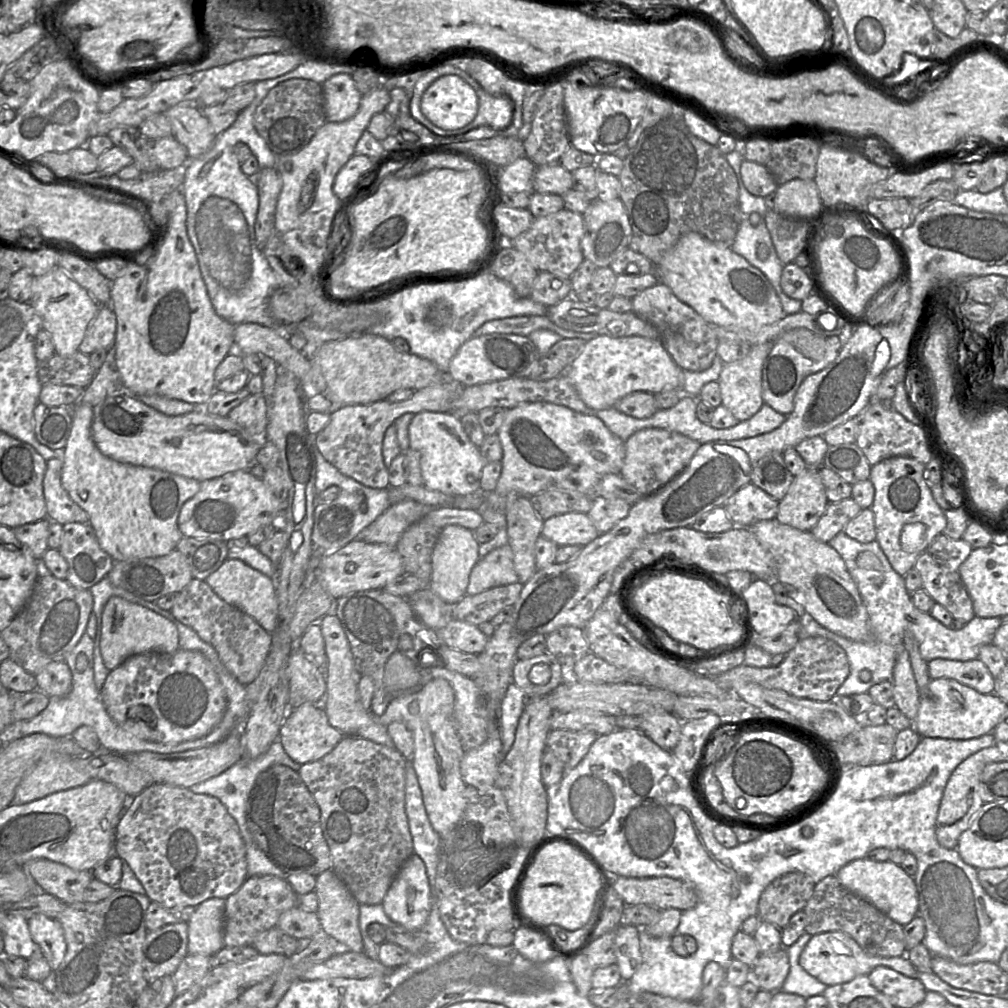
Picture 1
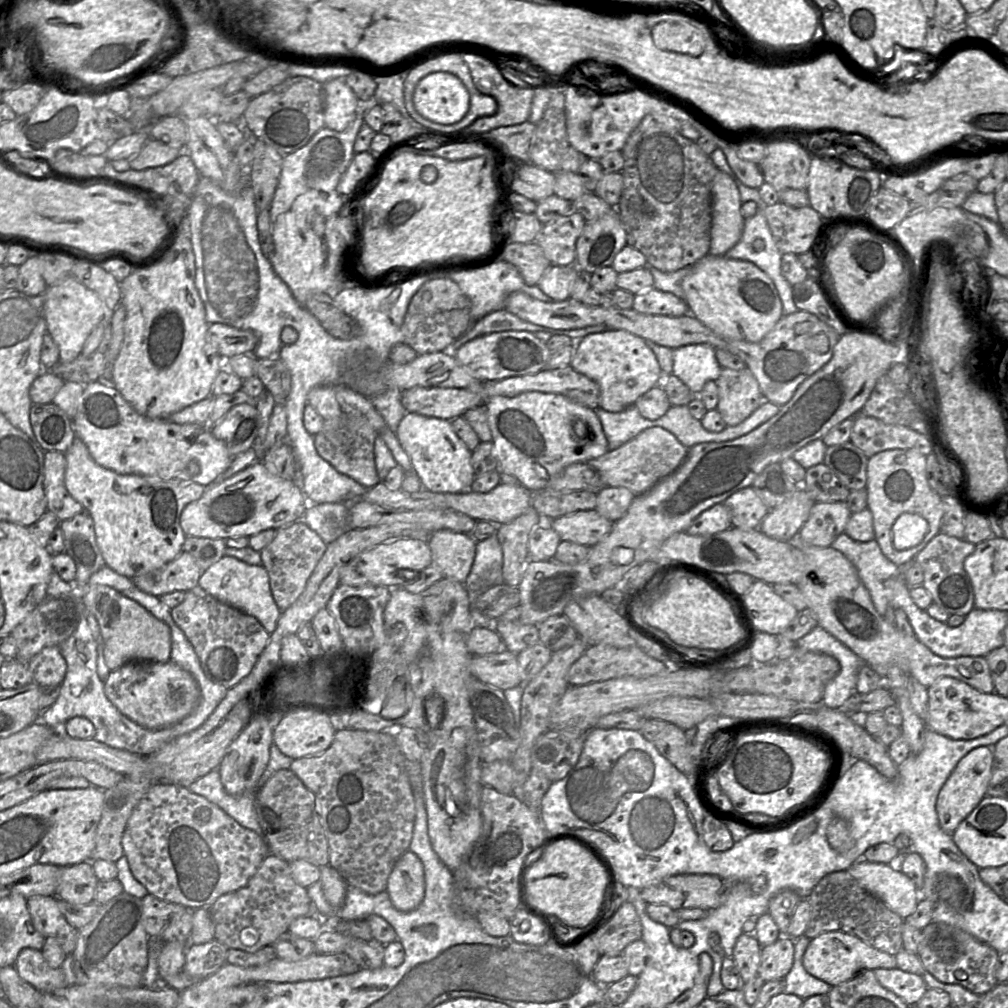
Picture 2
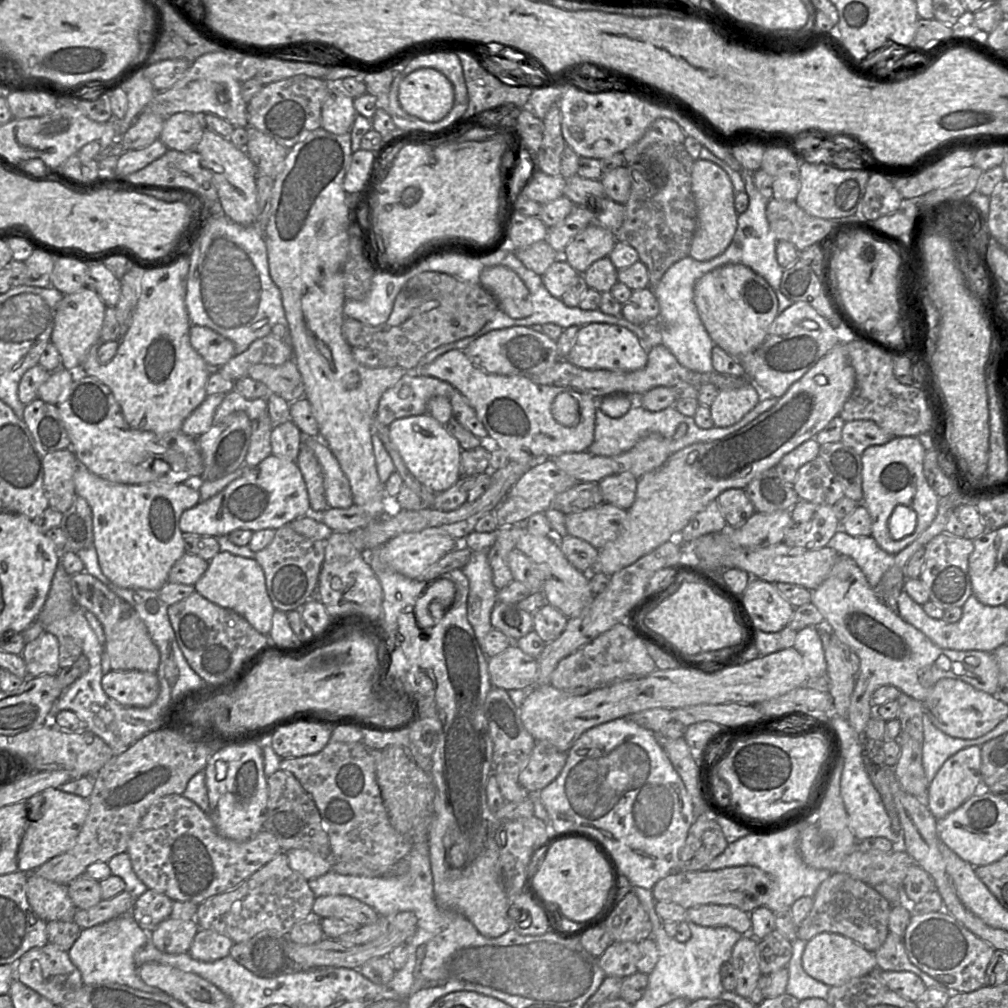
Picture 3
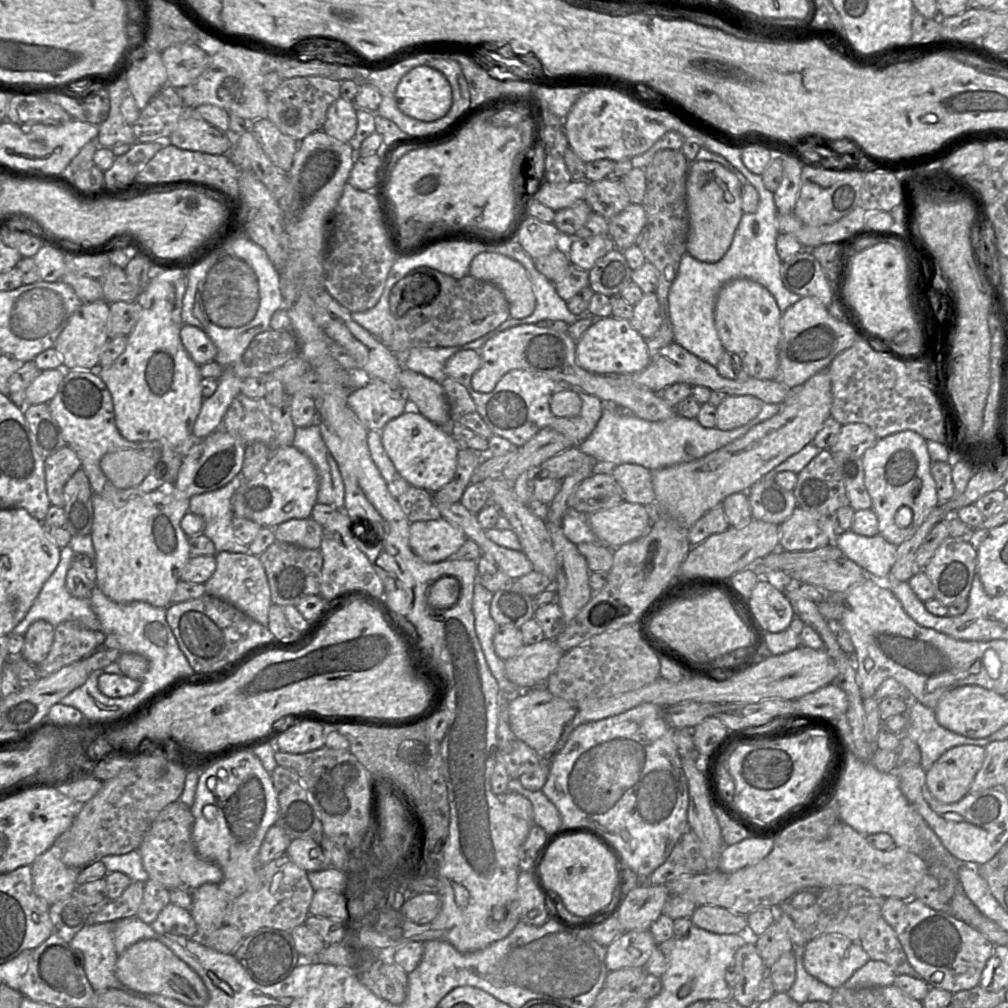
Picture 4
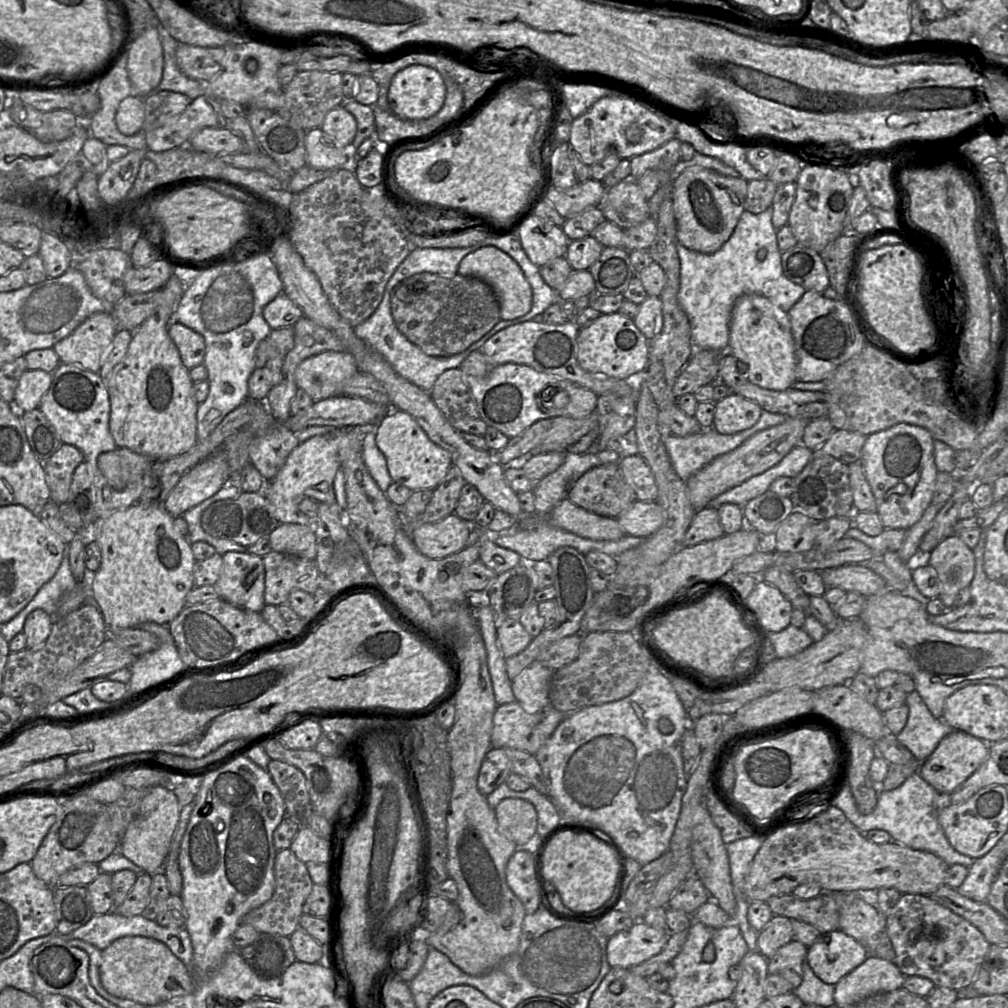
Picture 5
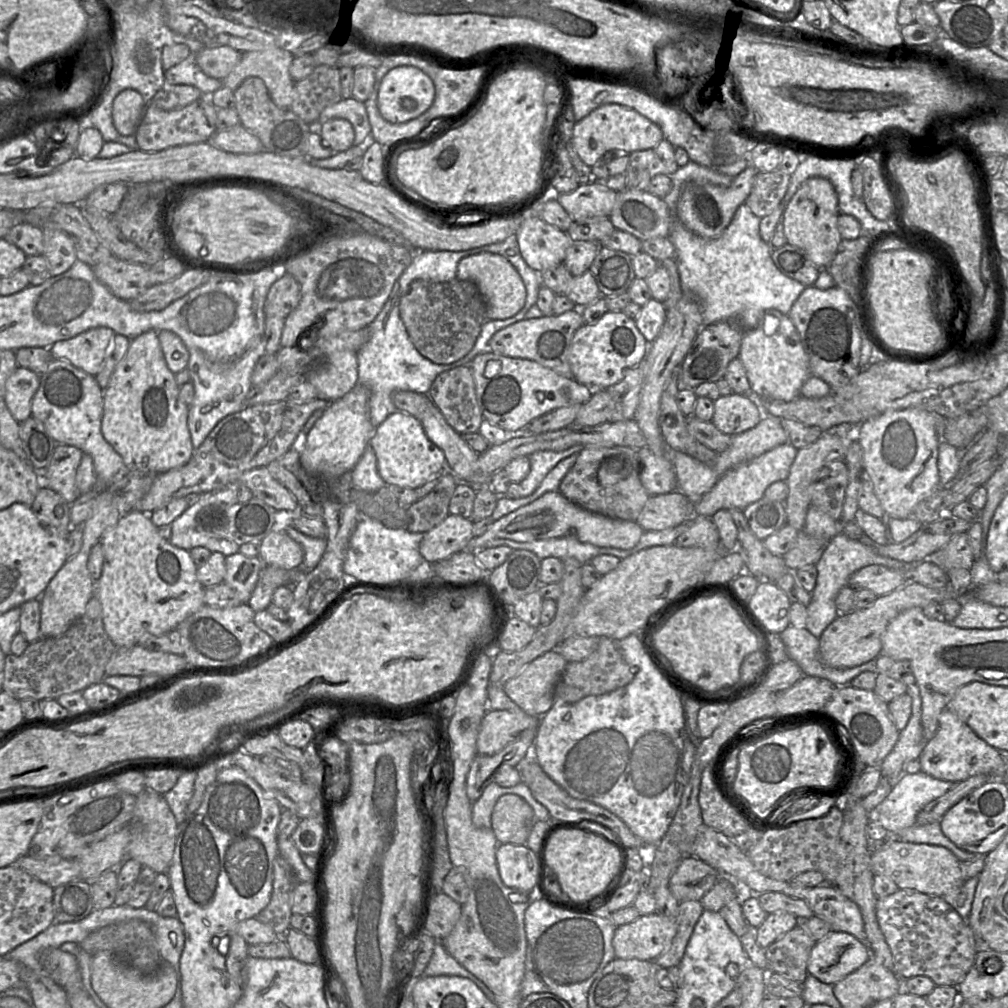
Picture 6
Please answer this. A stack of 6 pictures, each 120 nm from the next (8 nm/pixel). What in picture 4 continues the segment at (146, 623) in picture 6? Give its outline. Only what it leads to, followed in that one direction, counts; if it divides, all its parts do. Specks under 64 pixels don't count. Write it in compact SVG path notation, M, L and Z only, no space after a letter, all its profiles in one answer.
M174 485L134 497L121 507L93 495L94 519L90 536L95 551L96 586L106 597L120 604L139 601L165 609L171 604L182 569L190 559L188 537L180 526L181 519L189 511L189 504L190 499L180 496Z

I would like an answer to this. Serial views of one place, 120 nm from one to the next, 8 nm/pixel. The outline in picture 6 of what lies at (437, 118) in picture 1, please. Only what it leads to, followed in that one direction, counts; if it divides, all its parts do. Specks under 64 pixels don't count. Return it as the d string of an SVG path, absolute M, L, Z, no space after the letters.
M398 66L383 77L377 106L386 121L399 124L427 111L434 97L435 86L426 73L414 66Z

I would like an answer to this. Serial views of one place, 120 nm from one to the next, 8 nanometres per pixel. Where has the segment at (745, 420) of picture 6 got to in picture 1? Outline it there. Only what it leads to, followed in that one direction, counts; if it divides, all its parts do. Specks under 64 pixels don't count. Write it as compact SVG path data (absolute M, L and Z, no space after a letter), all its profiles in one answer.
M770 344L751 346L746 357L741 360L724 364L717 380L720 387L721 404L738 420L744 421L752 417L764 404L762 398L762 367L769 352Z

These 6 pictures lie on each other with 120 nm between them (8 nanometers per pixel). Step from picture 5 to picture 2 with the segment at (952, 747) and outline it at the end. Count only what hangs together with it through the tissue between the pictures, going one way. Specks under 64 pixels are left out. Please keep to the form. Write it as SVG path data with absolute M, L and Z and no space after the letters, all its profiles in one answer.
M980 746L971 750L956 765L942 786L936 800L936 812L941 829L952 835L959 824L974 810L986 796L986 790L995 760L992 747Z

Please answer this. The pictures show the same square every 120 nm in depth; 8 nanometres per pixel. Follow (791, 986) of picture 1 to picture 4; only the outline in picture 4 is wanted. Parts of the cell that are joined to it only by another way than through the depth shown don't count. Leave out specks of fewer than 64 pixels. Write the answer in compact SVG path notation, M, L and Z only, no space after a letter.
M804 946L794 947L796 959L796 979L787 994L799 1004L807 1001L823 1001L829 1003L834 989L810 975L803 964Z

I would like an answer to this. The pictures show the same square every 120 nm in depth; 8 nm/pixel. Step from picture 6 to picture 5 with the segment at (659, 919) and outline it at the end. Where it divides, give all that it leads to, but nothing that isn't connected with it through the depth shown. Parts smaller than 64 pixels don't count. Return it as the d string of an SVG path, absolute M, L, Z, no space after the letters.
M643 920L608 939L607 958L610 967L632 968L658 954L667 943L669 931L658 930Z

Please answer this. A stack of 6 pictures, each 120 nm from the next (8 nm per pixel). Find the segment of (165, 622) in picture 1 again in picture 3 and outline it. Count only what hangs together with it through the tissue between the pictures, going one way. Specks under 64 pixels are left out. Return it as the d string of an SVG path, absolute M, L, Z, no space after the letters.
M81 572L70 577L71 593L75 603L92 612L100 621L104 634L104 652L113 671L138 670L155 673L160 662L159 650L151 640L148 630L134 608L114 594L95 577Z

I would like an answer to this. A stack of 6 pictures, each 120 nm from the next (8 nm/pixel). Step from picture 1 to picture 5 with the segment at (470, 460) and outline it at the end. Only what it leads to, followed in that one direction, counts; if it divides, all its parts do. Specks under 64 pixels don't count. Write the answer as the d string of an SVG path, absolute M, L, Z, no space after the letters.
M390 410L376 425L376 444L384 454L393 482L412 491L434 490L452 466L450 453L429 439L417 421L407 412Z

